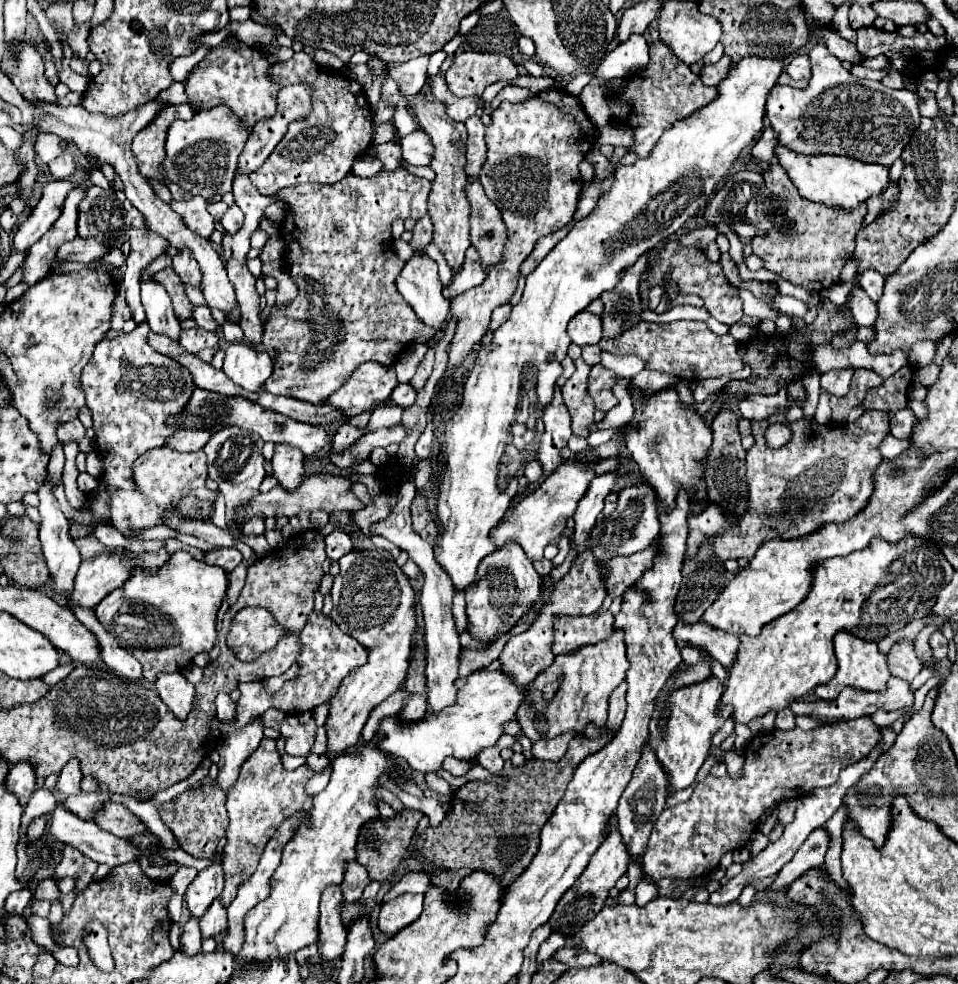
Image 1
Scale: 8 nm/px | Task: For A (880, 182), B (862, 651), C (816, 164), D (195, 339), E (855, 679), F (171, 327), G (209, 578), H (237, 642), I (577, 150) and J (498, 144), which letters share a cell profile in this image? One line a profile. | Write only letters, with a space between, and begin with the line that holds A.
A C
B E
D
F
G
H
I J

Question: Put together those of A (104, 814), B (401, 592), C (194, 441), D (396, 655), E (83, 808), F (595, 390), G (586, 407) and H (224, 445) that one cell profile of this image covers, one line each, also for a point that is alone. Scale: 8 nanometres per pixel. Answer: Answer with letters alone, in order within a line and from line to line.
A
B D
C
E
F
G
H

